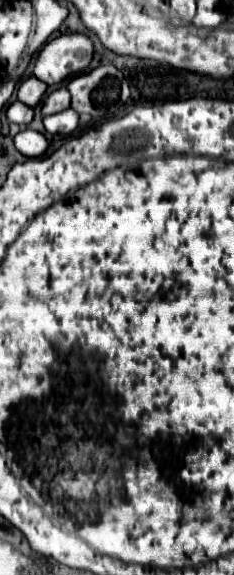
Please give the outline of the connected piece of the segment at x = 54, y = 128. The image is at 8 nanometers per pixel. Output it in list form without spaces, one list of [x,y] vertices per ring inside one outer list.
[[[65,109],[57,115],[49,115],[49,117],[43,117],[43,123],[45,123],[45,129],[53,135],[69,135],[77,129],[77,123],[79,123],[79,115],[75,109]]]

